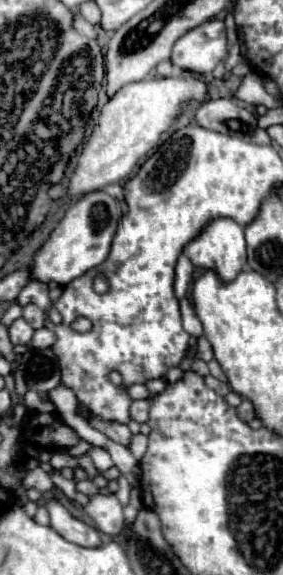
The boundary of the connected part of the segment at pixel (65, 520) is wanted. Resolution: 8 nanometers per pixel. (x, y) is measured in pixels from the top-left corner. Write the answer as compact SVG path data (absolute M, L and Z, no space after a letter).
M51 499L47 503L47 511L51 515L51 527L69 543L77 543L81 547L101 547L101 533L95 527L89 527L75 519L63 503Z

